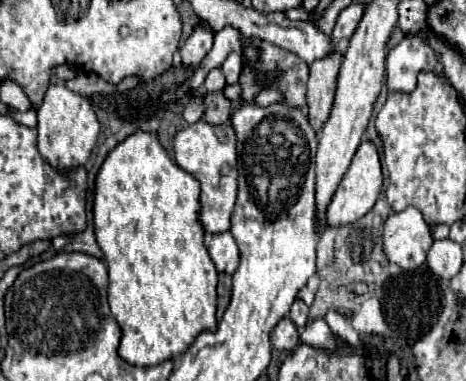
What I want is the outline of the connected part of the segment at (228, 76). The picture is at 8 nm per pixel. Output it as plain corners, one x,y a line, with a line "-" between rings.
237,52
229,54
225,62
221,66
224,73
226,83
228,85
238,83
240,72
242,68
242,57

